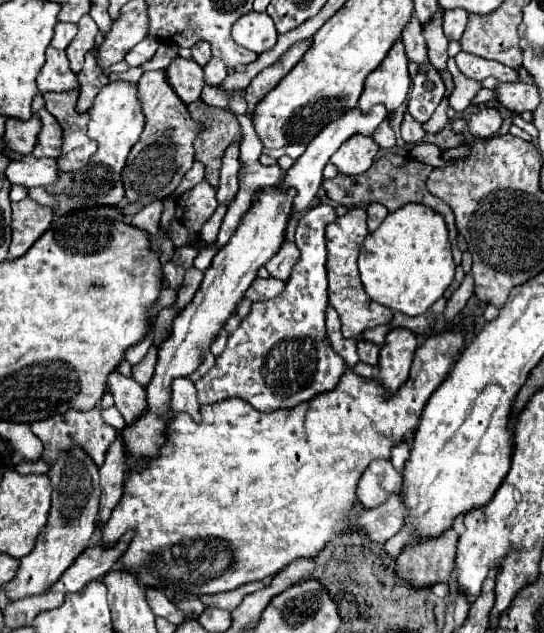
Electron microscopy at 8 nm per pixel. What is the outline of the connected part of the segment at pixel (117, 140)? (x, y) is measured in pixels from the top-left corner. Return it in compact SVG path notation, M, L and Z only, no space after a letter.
M114 81L108 83L94 99L92 109L88 111L88 137L98 141L96 153L90 157L90 163L82 167L82 171L74 173L74 185L70 193L58 193L50 195L44 187L28 189L28 197L36 201L38 205L46 205L54 211L54 215L66 215L74 213L78 209L86 207L98 207L98 205L110 205L118 207L124 199L124 187L122 187L122 167L124 161L132 149L132 145L140 139L140 133L144 129L144 117L138 103L138 89L132 83L126 81Z

